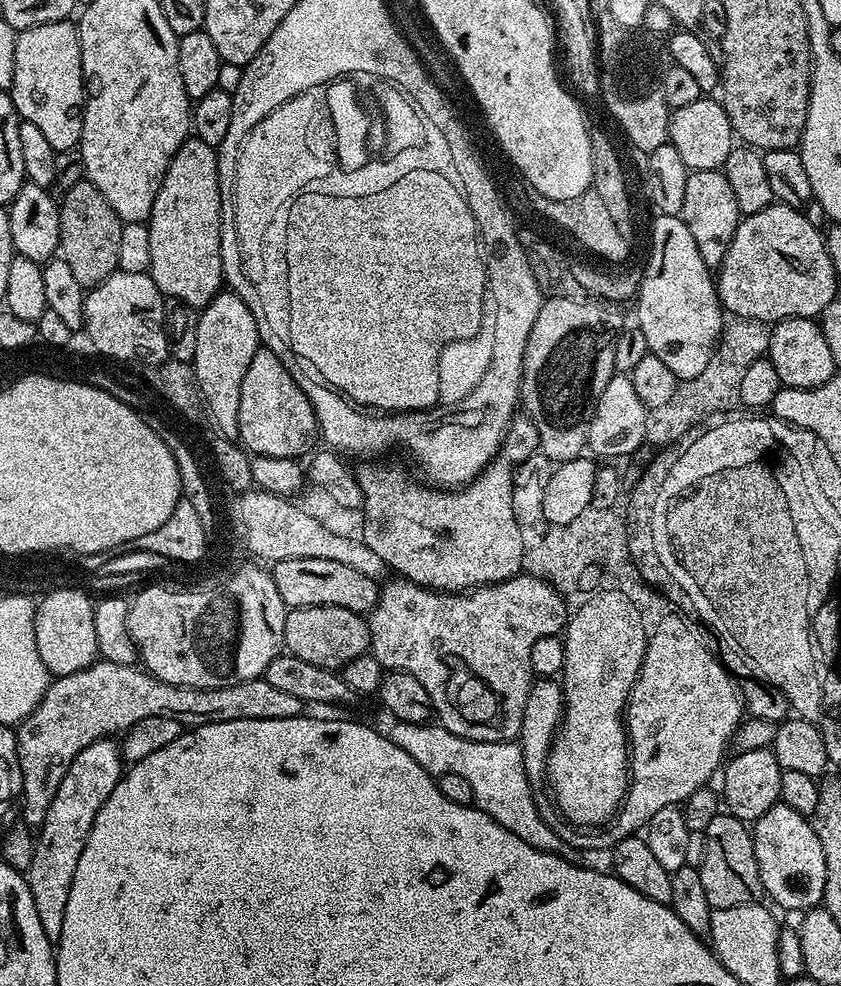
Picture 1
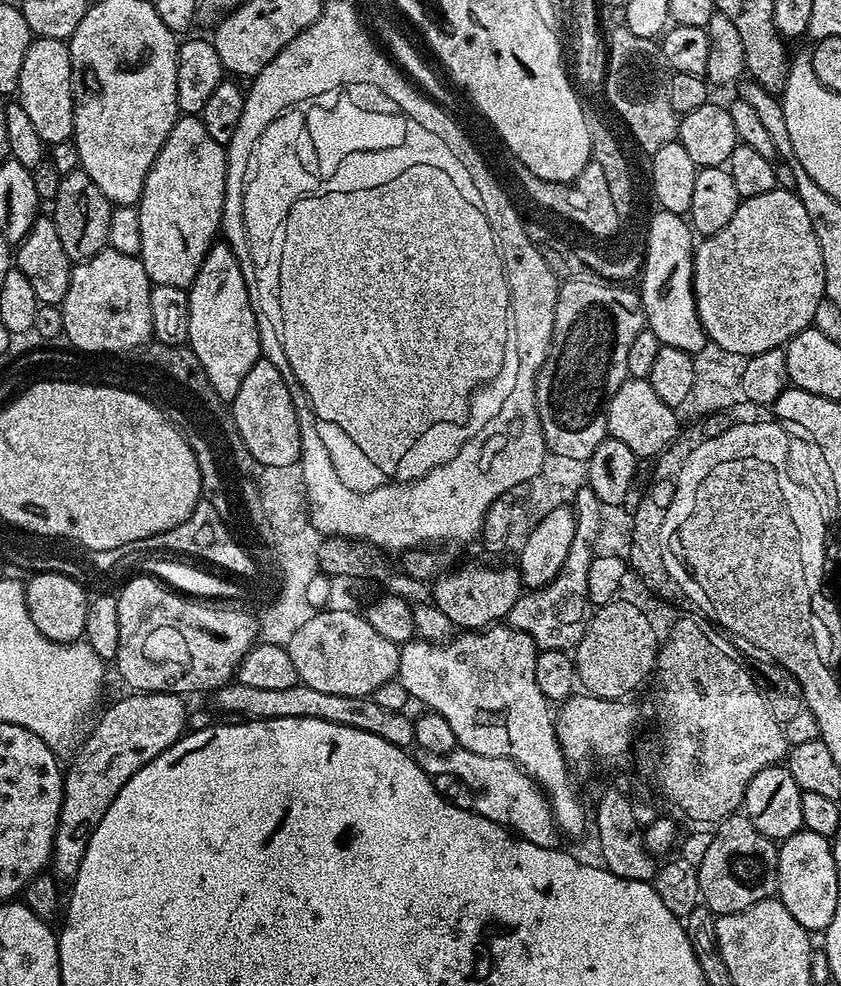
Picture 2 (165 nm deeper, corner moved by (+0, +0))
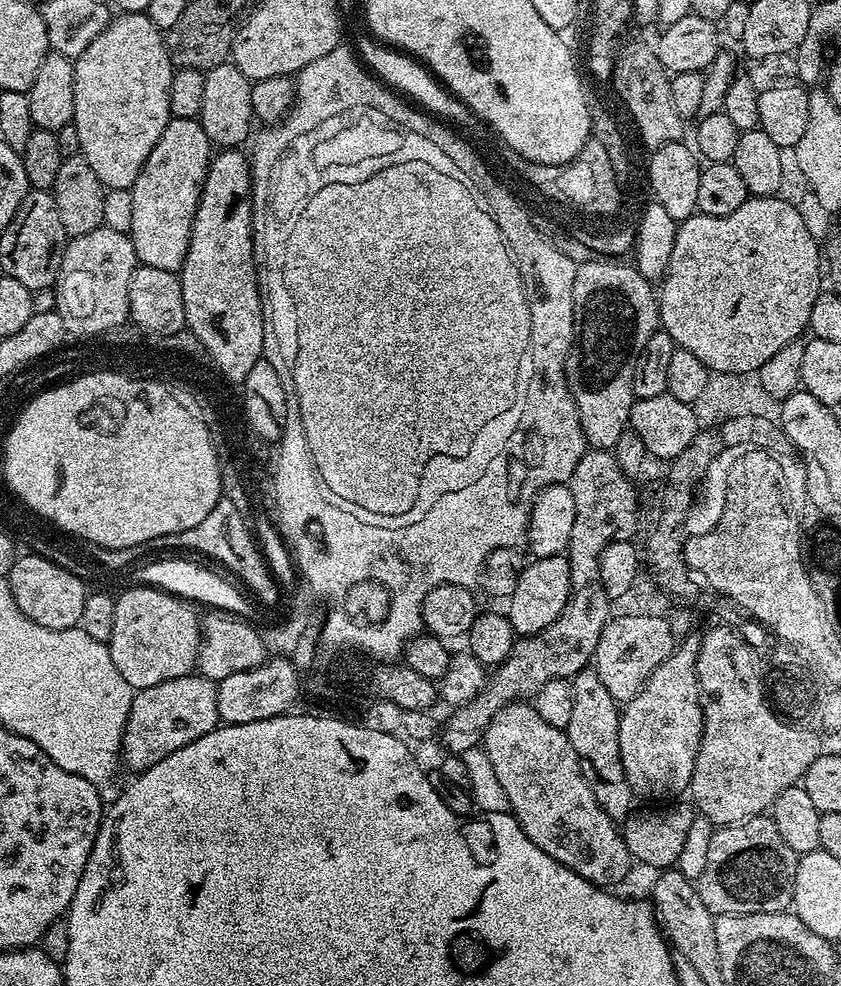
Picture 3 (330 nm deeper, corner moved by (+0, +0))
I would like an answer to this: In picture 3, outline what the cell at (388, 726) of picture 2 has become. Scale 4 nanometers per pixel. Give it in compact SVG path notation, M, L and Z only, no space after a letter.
M588 448L582 458L578 458L578 466L574 466L574 474L566 481L570 493L574 496L574 526L570 531L569 544L566 551L570 562L570 598L566 598L566 606L562 606L562 614L546 630L542 630L533 636L522 636L512 644L512 653L503 660L495 669L496 677L485 683L482 691L470 702L463 706L451 709L448 721L443 721L442 731L438 740L449 753L462 754L471 748L481 747L486 726L492 720L494 714L505 704L512 701L527 701L536 695L546 682L555 680L572 680L580 672L585 671L593 663L598 646L598 638L602 638L602 630L608 625L610 619L610 599L606 589L602 586L602 577L599 570L599 562L602 552L606 550L613 540L621 535L620 528L624 528L623 535L632 538L636 532L636 506L637 485L633 483L627 474L620 469L615 455L603 448Z

